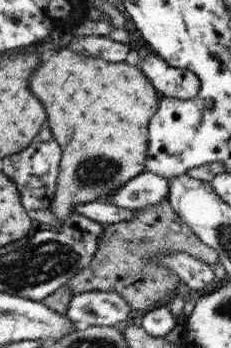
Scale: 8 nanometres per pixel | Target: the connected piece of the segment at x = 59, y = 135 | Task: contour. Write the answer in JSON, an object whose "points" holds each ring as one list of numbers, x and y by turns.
{"points":[[68,45,51,53,53,55,35,69,29,89,45,105,52,137,61,145,56,196,51,207,58,220,65,222,70,220,74,205,101,201,103,196,117,192,127,181,145,171,148,125,159,101,148,77,130,59,113,63,94,55,80,54]]}

